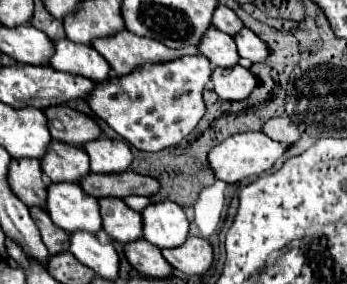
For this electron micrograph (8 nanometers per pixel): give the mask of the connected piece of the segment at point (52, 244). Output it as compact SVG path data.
M29 207L29 211L41 231L41 239L47 245L49 255L57 255L61 251L67 251L67 233L51 221L47 211L41 207Z

